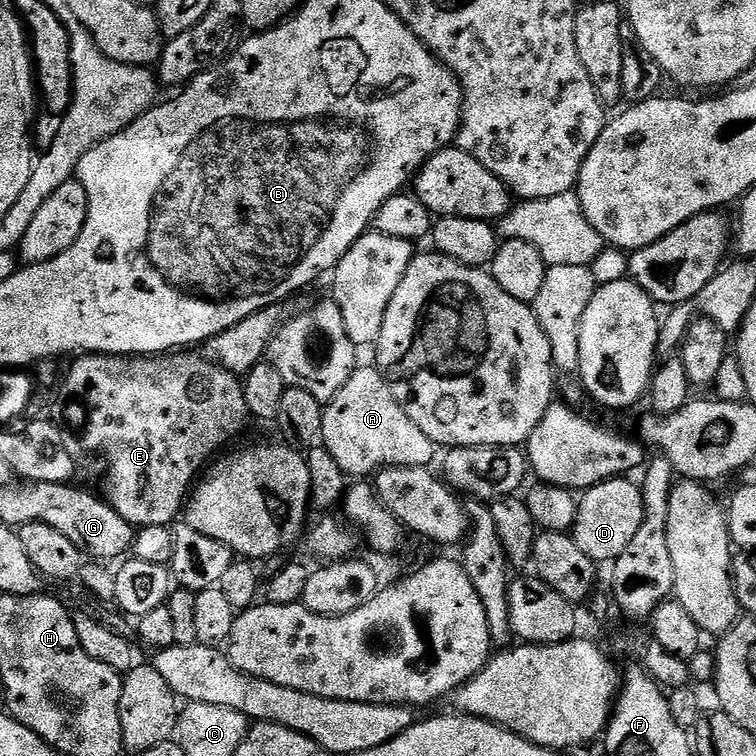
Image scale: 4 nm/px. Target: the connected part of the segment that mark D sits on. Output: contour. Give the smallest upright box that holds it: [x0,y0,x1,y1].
[570,478,644,562]

